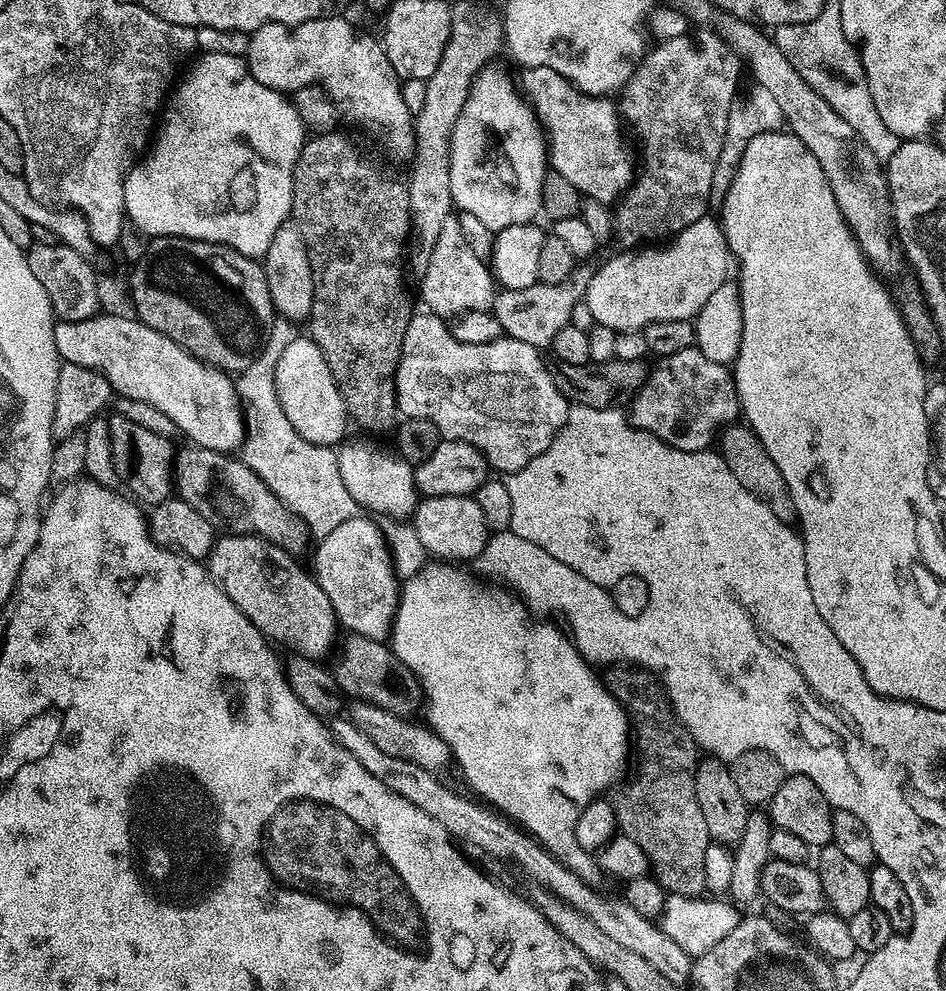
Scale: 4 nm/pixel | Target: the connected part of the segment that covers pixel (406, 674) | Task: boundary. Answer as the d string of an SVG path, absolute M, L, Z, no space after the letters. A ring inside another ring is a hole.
M355 634L345 635L340 657L334 667L334 683L341 693L352 691L357 700L364 700L374 706L386 708L397 715L407 717L416 696L418 700L418 681L400 659L392 652L384 640L375 640Z

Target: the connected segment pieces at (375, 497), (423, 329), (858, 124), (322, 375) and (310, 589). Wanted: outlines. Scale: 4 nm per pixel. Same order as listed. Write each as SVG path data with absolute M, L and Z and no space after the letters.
M350 440L339 445L336 456L342 480L351 497L357 500L361 509L370 508L374 512L381 512L381 517L411 517L418 503L413 465L368 440Z
M428 310L422 311L421 316L413 315L408 321L402 346L400 347L400 361L396 363L396 407L399 415L404 418L426 418L426 422L434 422L434 426L440 431L441 437L446 440L461 440L470 446L474 446L486 458L489 469L500 471L500 474L517 472L522 470L538 454L546 451L552 445L552 439L562 430L562 426L568 417L570 400L562 391L559 383L548 373L548 368L544 365L541 349L535 348L532 344L527 344L521 340L516 340L513 336L501 334L497 340L491 340L485 344L463 344L458 342L451 334L449 325L441 317L433 315Z
M832 2L825 3L822 11L808 23L777 25L773 32L772 39L787 61L816 93L830 103L832 109L853 126L863 144L882 162L892 157L900 138L886 126L873 105L861 58L842 30L839 7Z
M297 338L283 350L276 368L276 388L286 417L307 442L336 446L345 439L344 427L350 424L350 416L344 406L344 396L322 350L311 338Z
M221 535L206 557L207 570L216 585L269 641L285 644L289 653L323 661L328 643L338 633L338 621L315 575L304 569L289 549L271 544L263 536L236 535Z

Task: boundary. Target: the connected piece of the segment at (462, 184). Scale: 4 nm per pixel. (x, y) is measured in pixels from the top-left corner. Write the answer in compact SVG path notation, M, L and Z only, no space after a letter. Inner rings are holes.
M496 67L483 68L476 77L466 98L466 106L462 106L458 122L454 122L454 134L450 142L450 190L453 205L460 212L474 214L474 218L486 222L486 226L493 230L527 224L537 219L536 212L538 216L541 211L542 182L550 171L546 137L536 113L518 91L513 77L511 80L502 69Z

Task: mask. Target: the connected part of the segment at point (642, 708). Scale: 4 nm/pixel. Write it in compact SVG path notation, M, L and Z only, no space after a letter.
M616 666L609 672L612 673L606 676L608 691L628 713L630 732L634 737L634 768L636 764L636 773L632 777L629 775L619 785L620 793L610 800L616 815L617 829L644 851L651 875L663 886L665 893L699 897L700 891L703 893L708 886L706 850L710 837L706 830L706 818L702 818L702 810L698 807L698 794L694 794L694 774L698 763L697 746L676 717L672 703L668 700L668 693L653 673L639 666Z

